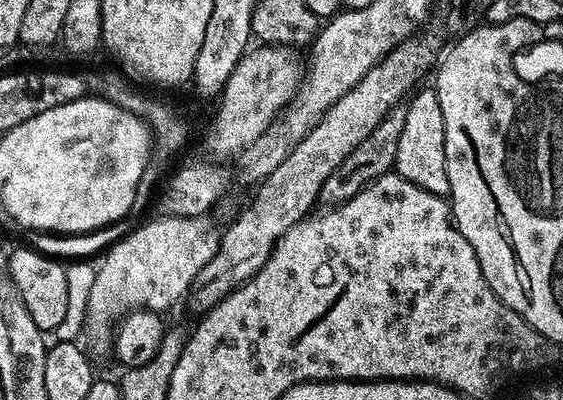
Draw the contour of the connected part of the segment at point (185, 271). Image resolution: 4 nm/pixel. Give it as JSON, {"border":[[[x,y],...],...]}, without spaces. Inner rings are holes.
{"border":[[[159,214],[156,220],[151,220],[140,228],[132,227],[122,240],[118,240],[107,249],[105,255],[98,261],[99,269],[96,270],[95,277],[91,280],[91,289],[87,292],[87,336],[91,339],[92,353],[103,352],[106,348],[108,351],[112,347],[113,325],[128,312],[146,310],[163,314],[166,313],[166,308],[173,307],[182,296],[184,299],[190,293],[191,283],[219,249],[221,232],[219,228],[215,229],[211,219],[210,215]]]}

